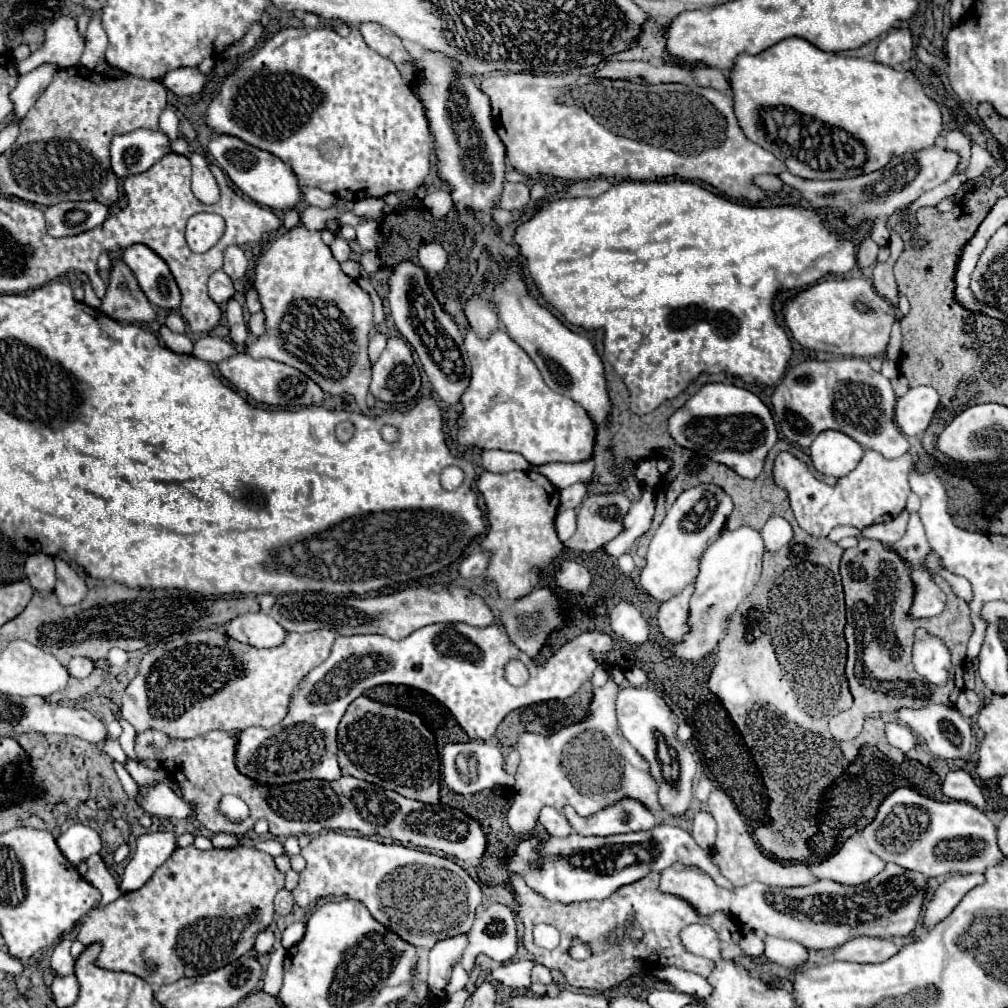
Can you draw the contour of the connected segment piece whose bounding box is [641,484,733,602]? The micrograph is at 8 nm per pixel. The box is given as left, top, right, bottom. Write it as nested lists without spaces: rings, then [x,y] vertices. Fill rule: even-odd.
[[[701,484],[685,490],[669,508],[667,516],[663,518],[661,526],[657,528],[649,544],[645,556],[647,564],[641,570],[643,590],[657,602],[667,602],[675,594],[679,594],[679,590],[693,584],[697,576],[699,558],[703,556],[707,546],[719,538],[731,510],[733,510],[731,498],[715,484]]]

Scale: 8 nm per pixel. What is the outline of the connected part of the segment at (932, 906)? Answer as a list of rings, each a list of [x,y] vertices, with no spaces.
[[[953,874],[945,882],[941,882],[935,890],[935,896],[929,902],[925,902],[923,928],[929,930],[937,926],[941,920],[945,920],[961,902],[961,898],[981,882],[983,874]]]

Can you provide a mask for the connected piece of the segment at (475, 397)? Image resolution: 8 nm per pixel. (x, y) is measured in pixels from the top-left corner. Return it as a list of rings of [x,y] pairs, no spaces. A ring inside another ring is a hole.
[[[473,330],[465,336],[465,350],[471,360],[471,382],[461,398],[461,414],[457,420],[457,442],[465,448],[497,448],[507,452],[519,452],[531,466],[547,462],[581,462],[591,458],[595,444],[595,428],[587,412],[573,400],[555,394],[539,374],[535,362],[527,352],[507,334],[493,332],[491,338],[479,340]]]

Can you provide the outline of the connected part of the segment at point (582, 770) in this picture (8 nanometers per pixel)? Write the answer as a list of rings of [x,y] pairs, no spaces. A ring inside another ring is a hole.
[[[609,674],[609,680],[605,686],[593,690],[591,704],[587,708],[587,716],[571,726],[565,726],[549,736],[533,734],[533,732],[523,732],[519,734],[517,742],[517,752],[521,754],[521,762],[515,774],[515,800],[509,808],[507,822],[511,830],[519,836],[527,836],[533,832],[539,812],[543,806],[551,806],[559,812],[563,812],[563,806],[573,806],[575,812],[583,818],[615,804],[621,802],[623,798],[631,798],[637,802],[643,802],[647,810],[653,814],[663,812],[663,806],[659,806],[659,786],[655,786],[655,778],[651,778],[651,772],[647,770],[647,762],[643,762],[643,756],[623,738],[617,718],[615,718],[615,698],[619,694],[619,684],[615,684],[613,674]]]

